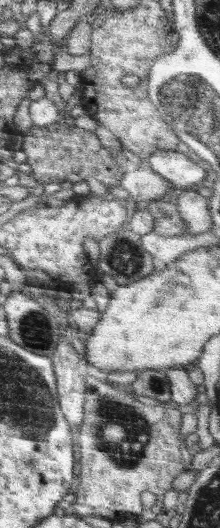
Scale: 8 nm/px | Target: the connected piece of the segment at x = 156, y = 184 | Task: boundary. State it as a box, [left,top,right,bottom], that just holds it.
[118,167,173,205]

